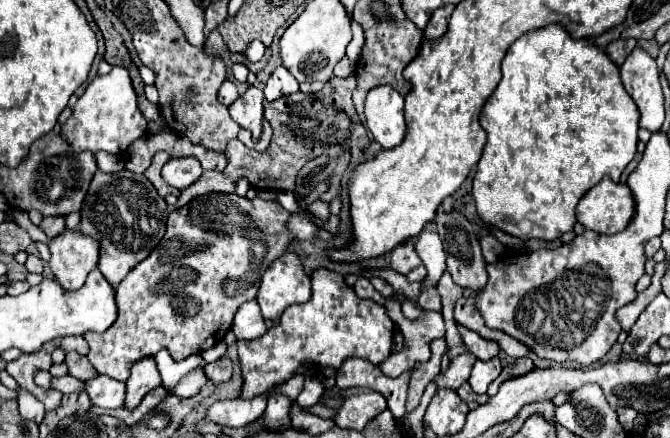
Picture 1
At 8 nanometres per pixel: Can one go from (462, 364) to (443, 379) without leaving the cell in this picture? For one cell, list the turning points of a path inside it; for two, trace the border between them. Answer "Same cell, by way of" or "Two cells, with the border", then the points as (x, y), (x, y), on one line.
Same cell, by way of (453, 374)

